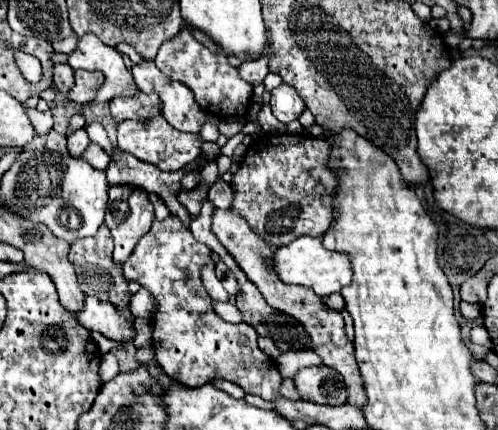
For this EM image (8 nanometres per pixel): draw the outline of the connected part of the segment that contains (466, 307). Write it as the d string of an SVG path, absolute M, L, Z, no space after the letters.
M462 302L460 304L460 314L462 314L464 320L480 320L482 318L482 306L480 304Z

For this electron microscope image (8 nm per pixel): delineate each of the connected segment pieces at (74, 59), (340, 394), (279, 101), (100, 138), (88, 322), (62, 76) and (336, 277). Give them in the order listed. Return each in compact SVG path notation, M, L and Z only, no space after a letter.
M84 36L78 42L78 48L68 56L68 64L74 70L102 72L106 76L102 90L96 96L96 102L108 102L116 96L134 96L138 86L132 78L132 72L124 66L118 50L108 48L96 36Z
M328 366L302 368L296 374L294 384L296 384L300 396L308 402L340 406L340 404L346 404L346 400L348 400L348 392L346 392L342 376Z
M282 84L278 88L272 90L272 100L270 100L270 106L272 106L272 112L274 116L282 122L282 124L288 124L292 120L298 120L302 110L306 108L302 98L296 94L296 90L288 84Z
M88 124L86 126L86 132L88 132L88 136L90 136L90 140L92 142L96 142L96 144L100 144L110 156L114 156L114 152L116 152L116 148L112 148L112 144L110 144L110 140L108 140L108 136L106 136L106 130L100 126L100 124Z
M86 296L86 308L78 314L78 322L90 332L100 332L114 342L128 342L136 336L134 326L110 302L100 302L96 296Z
M68 64L54 66L54 86L62 96L68 96L70 88L74 86L74 72L72 68L68 68Z
M300 236L294 242L278 248L274 252L274 270L284 284L296 284L296 286L310 288L318 296L328 296L328 294L340 292L352 280L352 268L350 268L348 256L344 256L340 252L324 250L320 246L320 236L318 238Z

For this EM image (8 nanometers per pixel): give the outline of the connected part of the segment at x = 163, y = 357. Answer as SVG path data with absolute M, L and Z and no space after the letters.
M168 216L162 222L154 220L150 232L136 244L124 264L124 276L148 288L158 300L158 310L152 320L156 360L182 386L196 388L222 378L238 384L248 394L276 400L282 376L276 362L258 348L258 332L244 322L230 324L212 312L210 296L200 278L200 270L208 260L210 248L194 240L192 232L176 216Z

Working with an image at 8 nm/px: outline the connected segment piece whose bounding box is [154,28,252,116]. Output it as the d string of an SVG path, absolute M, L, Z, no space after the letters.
M182 28L178 36L160 46L154 64L170 80L188 86L194 92L196 102L202 106L202 110L214 116L238 116L238 112L242 110L242 116L246 116L248 106L252 102L252 86L238 76L238 70L228 64L226 56L214 54L208 48L204 48L204 44L198 44L198 40L192 36L188 28Z

